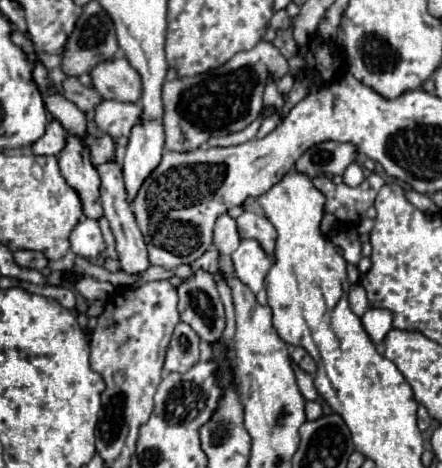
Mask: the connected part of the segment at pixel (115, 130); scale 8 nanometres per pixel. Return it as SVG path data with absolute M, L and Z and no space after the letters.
M104 99L94 107L92 121L98 125L98 129L118 139L130 133L132 125L138 123L140 113L142 113L142 107L138 103L120 103L120 101Z

